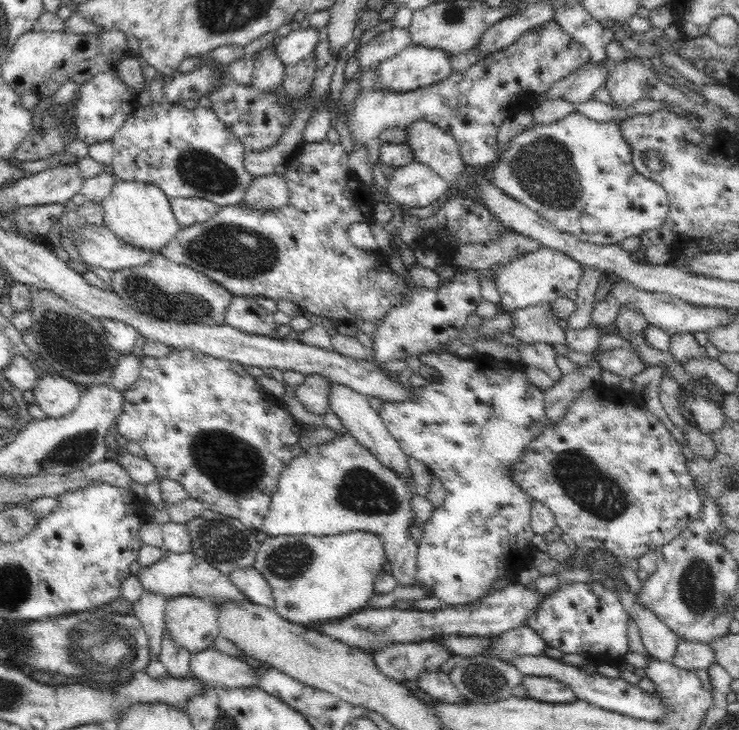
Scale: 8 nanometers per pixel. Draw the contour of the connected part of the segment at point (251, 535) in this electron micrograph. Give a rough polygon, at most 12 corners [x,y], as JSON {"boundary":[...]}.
{"boundary":[[205,509],[186,522],[191,551],[228,574],[260,546],[237,519]]}

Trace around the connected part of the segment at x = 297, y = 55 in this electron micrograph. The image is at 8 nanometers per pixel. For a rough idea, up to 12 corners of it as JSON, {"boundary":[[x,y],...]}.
{"boundary":[[292,30],[281,38],[276,55],[293,66],[313,52],[323,31]]}

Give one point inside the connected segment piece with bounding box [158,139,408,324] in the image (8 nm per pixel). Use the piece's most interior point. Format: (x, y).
(301, 252)

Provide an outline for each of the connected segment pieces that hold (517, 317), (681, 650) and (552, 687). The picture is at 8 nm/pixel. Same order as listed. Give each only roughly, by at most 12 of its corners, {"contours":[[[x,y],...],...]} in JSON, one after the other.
{"contours":[[[551,302],[512,311],[510,333],[528,343],[566,344]],[[679,639],[671,663],[693,671],[716,658],[708,643]],[[524,675],[528,697],[563,704],[577,699],[570,688],[550,677]]]}

